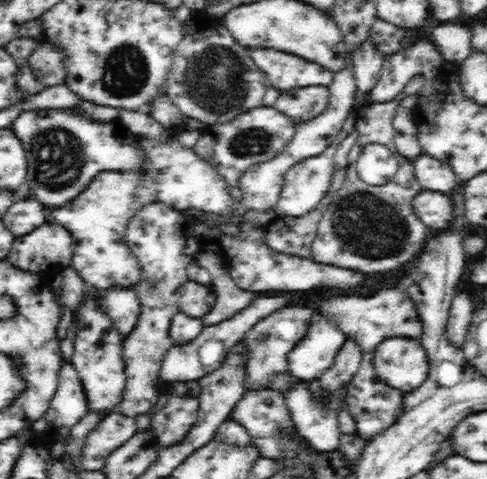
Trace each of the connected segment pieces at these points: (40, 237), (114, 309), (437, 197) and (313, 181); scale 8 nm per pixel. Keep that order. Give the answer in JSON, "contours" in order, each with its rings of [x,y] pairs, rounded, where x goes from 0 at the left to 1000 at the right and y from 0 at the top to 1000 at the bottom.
{"contours":[[[[94,463],[74,480],[37,495],[12,543],[41,564],[92,574],[115,551],[136,559],[146,547],[150,518],[142,480],[113,463]]],[[[230,601],[209,630],[209,643],[234,670],[251,704],[277,689],[290,653],[290,635],[273,601]]],[[[869,397],[850,413],[852,449],[883,476],[910,478],[934,455],[934,418],[920,403]]],[[[671,305],[665,317],[653,326],[632,328],[600,344],[600,351],[583,367],[575,413],[571,413],[565,432],[571,451],[624,451],[653,430],[674,401],[678,372],[688,363],[688,317],[690,305]]]]}

